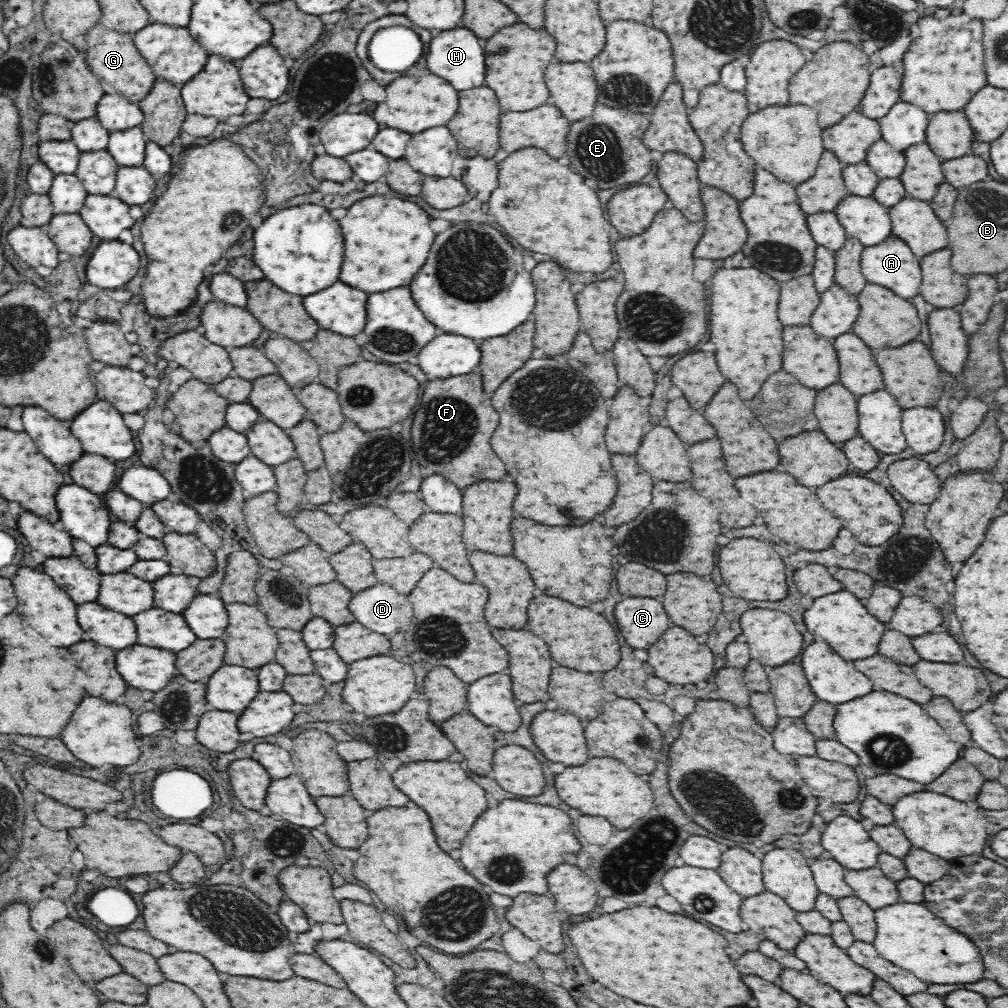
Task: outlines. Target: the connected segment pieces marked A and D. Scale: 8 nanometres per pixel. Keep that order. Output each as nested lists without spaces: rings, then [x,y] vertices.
[[[890,236],[881,244],[865,247],[861,258],[862,274],[866,276],[868,283],[882,284],[902,298],[912,298],[920,290],[920,280],[922,280],[922,270],[920,270],[920,258],[912,254],[906,242],[902,242],[898,237]]]
[[[380,582],[354,593],[349,607],[356,621],[385,635],[405,630],[413,617],[408,596],[402,596],[392,586]]]

